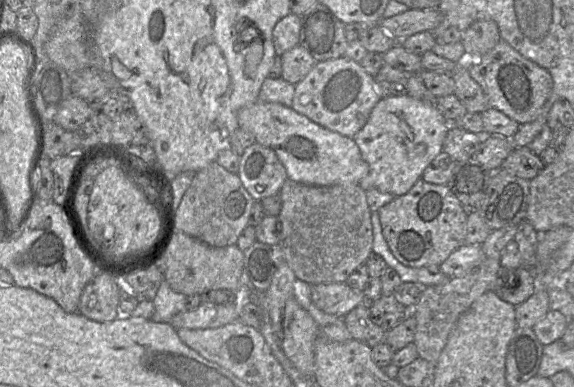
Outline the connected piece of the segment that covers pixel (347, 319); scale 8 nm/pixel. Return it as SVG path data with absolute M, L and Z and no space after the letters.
M362 303L342 317L352 337L371 348L384 343L386 331L371 320L368 303Z

